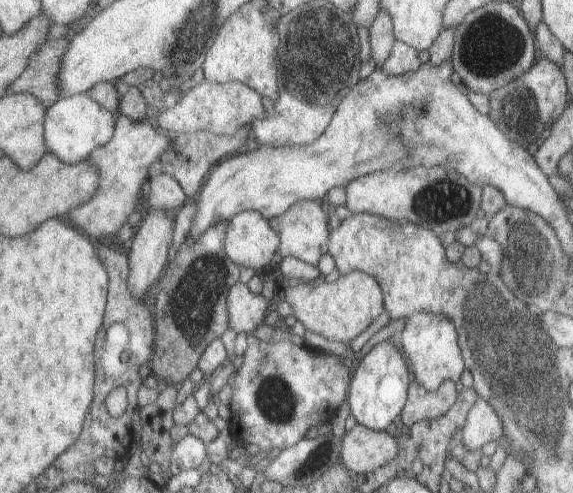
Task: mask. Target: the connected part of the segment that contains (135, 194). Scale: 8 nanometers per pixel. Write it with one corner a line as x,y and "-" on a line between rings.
118,114
118,132
116,138
104,146
94,150
92,160
96,168
102,172
102,186
96,198
70,212
68,220
80,228
86,236
98,240
100,236
116,236
116,232
130,220
130,216
136,210
144,210
144,200
148,198
148,182
150,182
150,168
152,164
164,158
166,152
170,152
174,144
174,138
164,136
156,130
154,122
146,120
134,120
128,114

